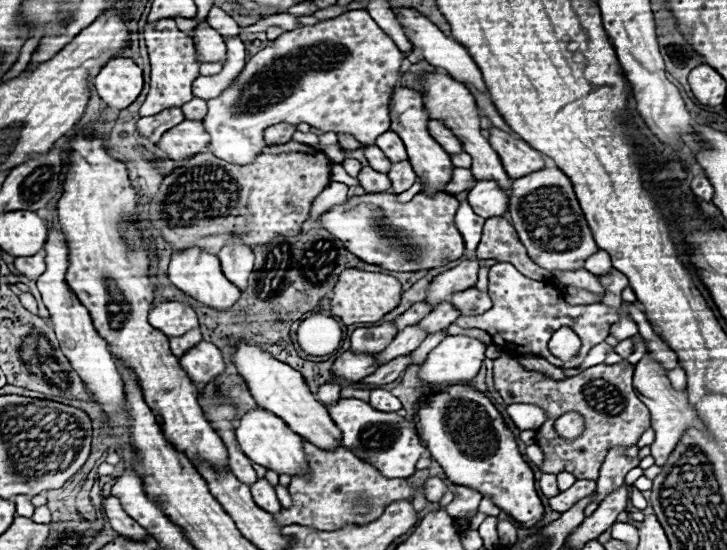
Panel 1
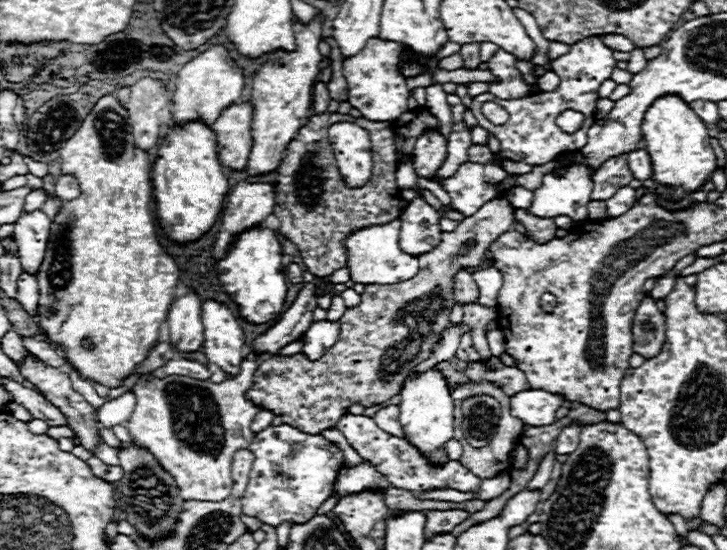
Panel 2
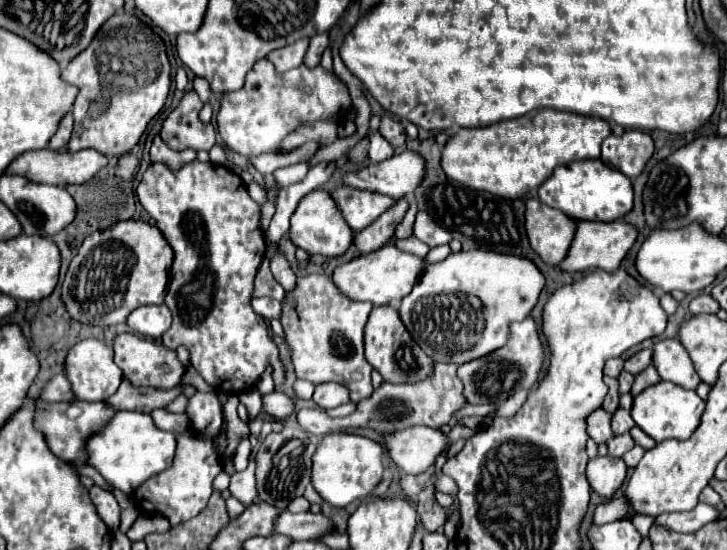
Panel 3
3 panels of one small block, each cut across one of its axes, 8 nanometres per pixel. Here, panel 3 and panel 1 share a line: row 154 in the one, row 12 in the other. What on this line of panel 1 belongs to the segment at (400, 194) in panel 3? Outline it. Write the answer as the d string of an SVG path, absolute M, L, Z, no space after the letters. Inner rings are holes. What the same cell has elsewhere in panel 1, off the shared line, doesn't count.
M406 6L398 8L396 10L396 20L402 24L402 28L408 28L410 32L414 32L414 36L410 38L410 42L414 44L414 48L424 48L424 60L428 60L434 68L444 68L456 82L462 82L466 86L474 86L478 92L486 92L482 74L480 74L478 66L474 64L474 60L470 58L468 50L462 44L458 44L458 42L450 40L448 36L444 36L438 30L436 24L432 24L424 14L416 12L414 8L406 8Z

